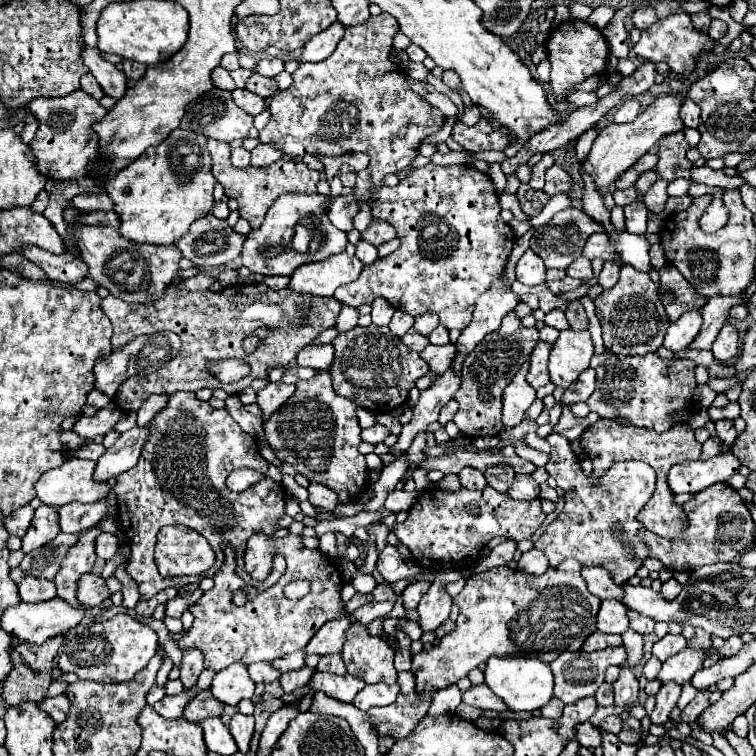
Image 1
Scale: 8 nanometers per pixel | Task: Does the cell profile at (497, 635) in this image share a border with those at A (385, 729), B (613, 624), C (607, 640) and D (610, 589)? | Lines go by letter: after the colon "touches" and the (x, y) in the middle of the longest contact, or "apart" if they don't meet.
A: touches (415, 684)
B: touches (596, 615)
C: touches (586, 638)
D: touches (587, 587)

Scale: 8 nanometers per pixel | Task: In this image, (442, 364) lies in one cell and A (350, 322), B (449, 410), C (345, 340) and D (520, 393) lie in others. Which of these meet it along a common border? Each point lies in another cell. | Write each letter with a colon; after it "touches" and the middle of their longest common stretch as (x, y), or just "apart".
A: apart
B: apart
C: touches (424, 361)
D: apart

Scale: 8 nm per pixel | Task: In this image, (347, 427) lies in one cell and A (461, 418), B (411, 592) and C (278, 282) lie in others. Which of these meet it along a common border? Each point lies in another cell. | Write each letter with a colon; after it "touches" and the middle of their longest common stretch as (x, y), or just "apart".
A: apart
B: apart
C: apart

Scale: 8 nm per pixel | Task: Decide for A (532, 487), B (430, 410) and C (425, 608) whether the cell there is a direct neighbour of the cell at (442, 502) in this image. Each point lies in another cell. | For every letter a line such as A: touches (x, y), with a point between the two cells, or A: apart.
A: touches (521, 499)
B: apart
C: touches (445, 568)

